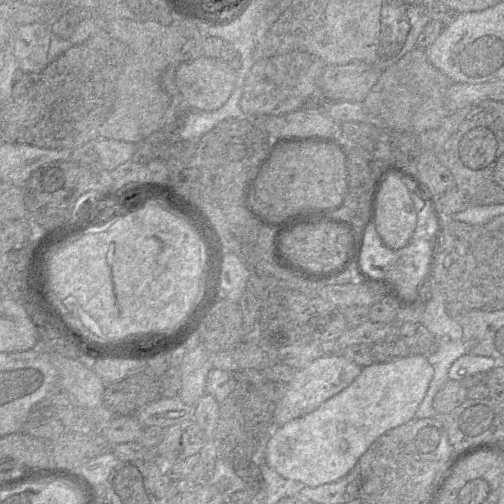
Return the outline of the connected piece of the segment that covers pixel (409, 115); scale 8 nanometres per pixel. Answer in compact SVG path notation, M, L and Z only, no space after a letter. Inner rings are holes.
M419 47L414 48L413 50L409 51L406 55L404 55L395 64L393 64L389 68L381 72L379 80L373 86L373 88L370 90L365 100L363 101L366 110L366 122L376 126L381 131L405 131L405 132L420 134L421 132L427 129L432 129L432 128L437 129L444 121L444 119L450 114L447 112L447 109L445 108L445 104L444 104L445 92L452 83L462 83L462 82L453 82L449 77L447 77L438 69L436 69L429 62L425 49L426 48L419 48Z

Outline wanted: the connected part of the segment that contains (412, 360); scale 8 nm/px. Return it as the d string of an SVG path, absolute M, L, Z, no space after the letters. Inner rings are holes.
M409 355L387 363L362 367L360 375L345 389L312 412L275 426L266 445L265 463L282 477L315 487L340 480L349 474L375 440L387 431L415 418L434 375L427 355Z

